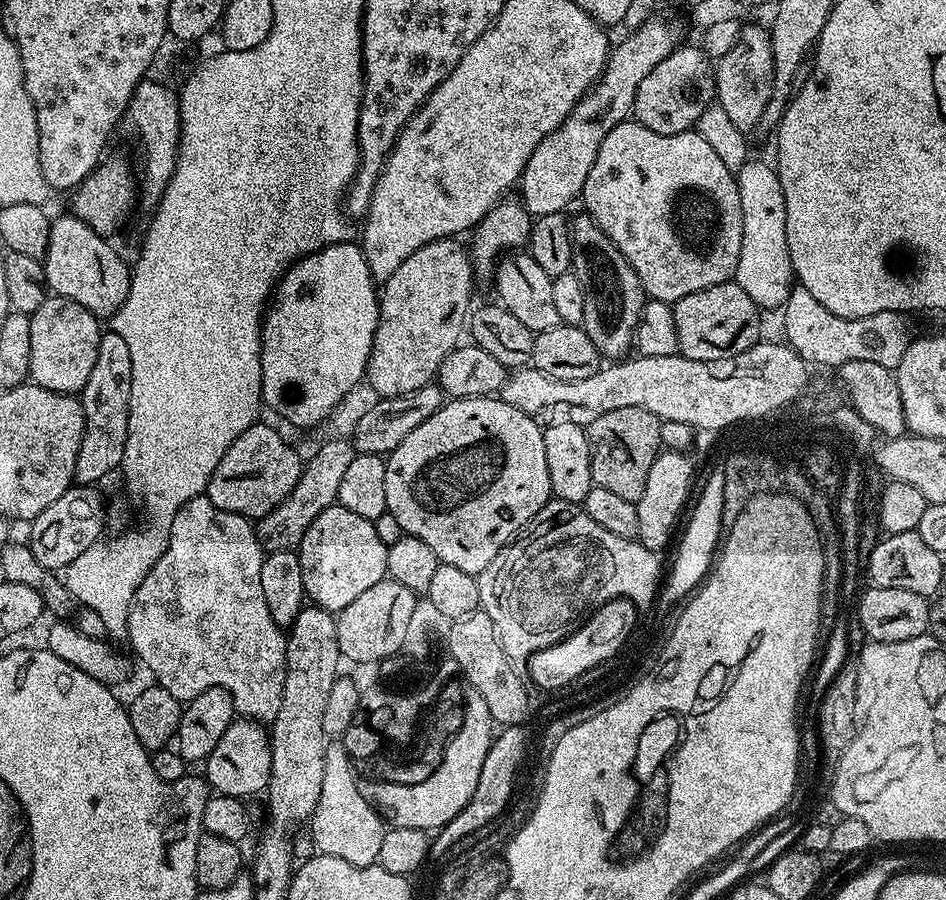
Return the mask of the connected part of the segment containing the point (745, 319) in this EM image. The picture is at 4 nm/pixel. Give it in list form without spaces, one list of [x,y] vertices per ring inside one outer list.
[[[735,279],[722,282],[718,286],[706,286],[695,294],[686,294],[672,305],[674,327],[678,330],[679,355],[691,360],[717,360],[734,358],[747,348],[752,348],[760,340],[759,320],[761,309],[742,290]]]

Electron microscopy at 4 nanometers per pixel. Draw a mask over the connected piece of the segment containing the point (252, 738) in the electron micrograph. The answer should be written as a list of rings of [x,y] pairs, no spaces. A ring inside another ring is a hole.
[[[236,718],[222,734],[218,744],[206,759],[202,769],[209,789],[218,796],[249,798],[265,791],[270,778],[272,742],[270,732],[263,723],[247,718]]]

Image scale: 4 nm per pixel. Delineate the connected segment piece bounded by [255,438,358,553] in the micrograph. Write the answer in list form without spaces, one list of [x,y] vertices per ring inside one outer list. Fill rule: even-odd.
[[[328,438],[324,442],[325,444],[309,460],[307,457],[300,473],[300,481],[294,486],[294,490],[255,525],[256,537],[259,538],[260,547],[265,553],[299,549],[306,530],[310,530],[310,522],[314,522],[314,518],[318,518],[322,510],[336,503],[338,485],[358,453],[347,439]]]

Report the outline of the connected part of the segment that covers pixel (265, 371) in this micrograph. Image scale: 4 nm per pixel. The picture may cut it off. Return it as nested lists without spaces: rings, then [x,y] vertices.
[[[345,242],[342,244],[332,244],[329,248],[318,250],[314,254],[304,256],[301,260],[296,261],[284,276],[280,283],[274,289],[274,295],[266,308],[266,315],[262,321],[262,339],[260,341],[260,357],[262,358],[262,382],[263,394],[261,399],[284,419],[290,423],[308,428],[310,426],[318,427],[328,419],[333,409],[341,402],[343,396],[350,391],[357,383],[363,381],[367,373],[368,359],[370,350],[374,342],[376,327],[380,321],[380,298],[378,295],[377,281],[373,280],[370,274],[370,266],[364,257],[364,249],[359,243]]]

